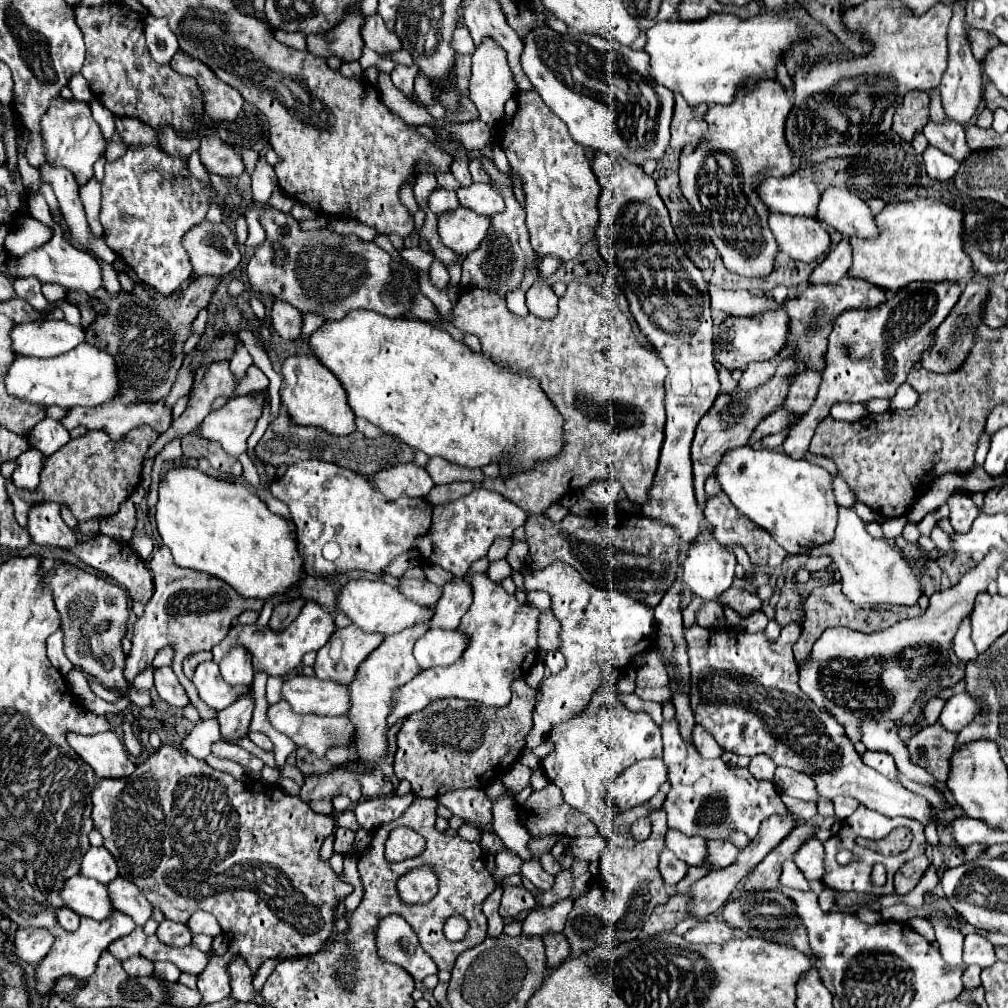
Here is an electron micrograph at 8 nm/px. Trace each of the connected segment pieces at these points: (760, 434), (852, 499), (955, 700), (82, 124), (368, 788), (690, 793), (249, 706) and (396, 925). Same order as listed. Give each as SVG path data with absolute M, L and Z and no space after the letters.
M779 407L773 415L769 415L767 419L763 419L763 421L759 423L749 438L747 445L753 446L760 442L765 435L771 435L771 433L777 433L777 431L785 429L785 421L789 421L789 419L791 419L791 417L785 415L785 411Z
M835 479L835 499L839 507L845 507L845 509L853 509L853 505L857 503L857 497L853 495L851 487L843 479Z
M963 691L953 695L945 707L943 713L939 717L939 721L943 723L943 727L947 727L949 731L961 731L967 723L971 723L979 711L981 711L981 701L977 697L973 697L971 693Z
M53 99L51 107L45 111L41 119L41 129L43 129L43 139L45 139L45 151L47 159L53 167L65 167L71 173L75 173L79 185L85 185L93 177L93 165L99 157L105 153L105 137L91 117L89 103L79 103L75 99L65 101L65 99Z
M373 767L371 771L361 773L359 785L361 785L363 797L379 797L379 795L393 793L393 785L387 779L383 779L383 771L379 767Z
M677 719L663 721L661 735L665 745L663 759L669 767L667 779L671 783L671 791L663 803L669 829L677 829L687 837L701 835L705 839L725 839L731 831L739 829L753 839L767 815L787 811L773 783L757 781L749 769L729 767L721 759L703 759L691 743L681 739Z
M247 695L243 699L237 699L231 707L223 709L219 713L219 731L221 731L221 739L229 739L233 743L237 743L239 739L247 737L249 733L249 723L251 723L251 713L253 713L253 697Z
M401 915L383 917L375 931L375 941L379 959L403 967L415 981L437 973L437 965L421 949L409 923Z

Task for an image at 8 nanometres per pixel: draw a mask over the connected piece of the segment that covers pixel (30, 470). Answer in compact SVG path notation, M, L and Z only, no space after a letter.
M33 447L17 457L17 469L13 473L13 483L19 489L35 491L39 487L39 473L43 469L43 455Z

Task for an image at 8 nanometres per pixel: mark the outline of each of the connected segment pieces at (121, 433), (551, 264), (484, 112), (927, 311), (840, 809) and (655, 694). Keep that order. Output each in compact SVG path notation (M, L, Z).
M111 401L105 403L103 407L73 407L63 419L61 419L63 427L67 427L69 431L75 429L77 425L83 425L87 429L97 429L97 431L105 431L113 441L119 441L121 437L125 437L131 429L141 427L141 425L149 425L151 429L155 429L157 433L167 431L167 427L171 425L171 409L167 409L165 401L155 401L155 403L133 403L133 405L123 405L121 401Z
M545 255L545 257L541 257L539 259L539 263L537 263L537 271L539 271L539 277L549 277L551 273L555 273L557 271L557 267L561 265L561 261L557 259L557 257L553 257L553 255Z
M485 39L473 53L473 75L469 81L469 93L471 93L471 101L475 103L475 107L479 111L479 119L487 125L499 123L503 119L505 103L517 95L513 75L507 67L507 59L505 59L501 47L491 43L491 39Z
M931 283L925 287L905 287L895 293L895 297L887 299L879 307L873 309L857 309L845 311L835 321L835 327L829 335L829 349L825 355L827 367L823 371L823 381L819 385L819 393L815 403L867 403L869 397L893 397L897 387L905 383L907 373L921 359L921 353L929 349L933 341L933 331L943 323L953 305L961 295L961 287L949 283Z
M839 797L839 799L833 799L835 803L835 815L843 821L847 819L857 807L859 807L859 801L857 799L849 799L849 797Z
M657 687L657 689L635 689L635 695L643 701L655 701L659 705L663 705L665 701L673 701L673 693L669 687Z

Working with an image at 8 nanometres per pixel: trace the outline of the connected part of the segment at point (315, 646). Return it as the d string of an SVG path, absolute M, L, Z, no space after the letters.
M305 601L301 613L287 629L275 633L275 631L267 631L267 627L263 631L259 631L257 625L233 625L231 631L227 633L227 637L223 639L223 643L215 645L211 651L213 651L213 659L221 659L227 651L231 651L231 647L243 645L251 651L255 669L263 669L267 675L285 675L301 663L301 657L305 653L319 651L331 639L335 629L337 629L335 621L333 621L331 613L327 613L325 607L319 607L319 603Z

